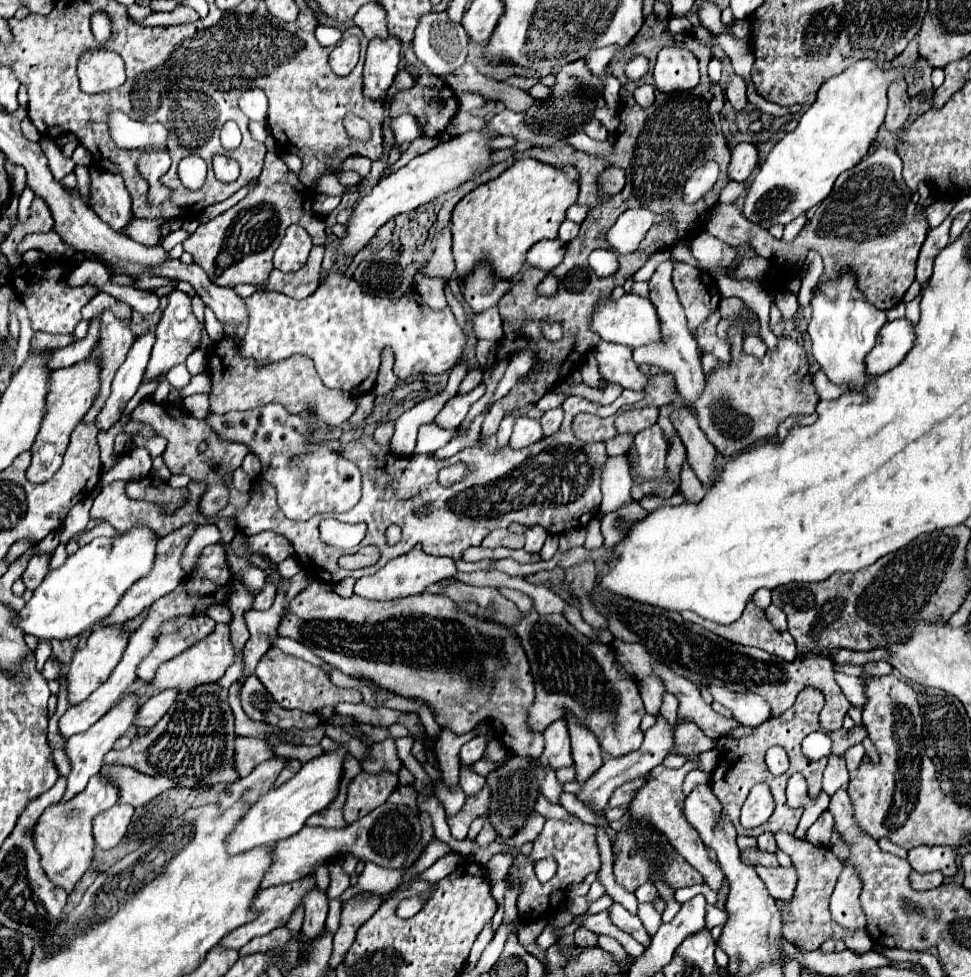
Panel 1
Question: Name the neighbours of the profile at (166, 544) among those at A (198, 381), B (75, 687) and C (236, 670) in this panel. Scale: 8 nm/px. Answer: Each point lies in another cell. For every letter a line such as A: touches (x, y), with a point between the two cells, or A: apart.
A: apart
B: touches (112, 625)
C: apart

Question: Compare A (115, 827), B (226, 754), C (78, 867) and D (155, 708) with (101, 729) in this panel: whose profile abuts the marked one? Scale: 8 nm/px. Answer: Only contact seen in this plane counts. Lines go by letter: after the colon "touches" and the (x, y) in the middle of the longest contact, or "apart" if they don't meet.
A: apart
B: touches (105, 755)
C: touches (82, 790)
D: touches (134, 718)

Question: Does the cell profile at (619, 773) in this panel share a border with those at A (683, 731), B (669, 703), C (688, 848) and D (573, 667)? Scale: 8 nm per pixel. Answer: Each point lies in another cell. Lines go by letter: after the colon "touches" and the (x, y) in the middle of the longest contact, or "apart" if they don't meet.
A: touches (674, 739)
B: touches (667, 720)
C: touches (652, 769)
D: touches (629, 753)

